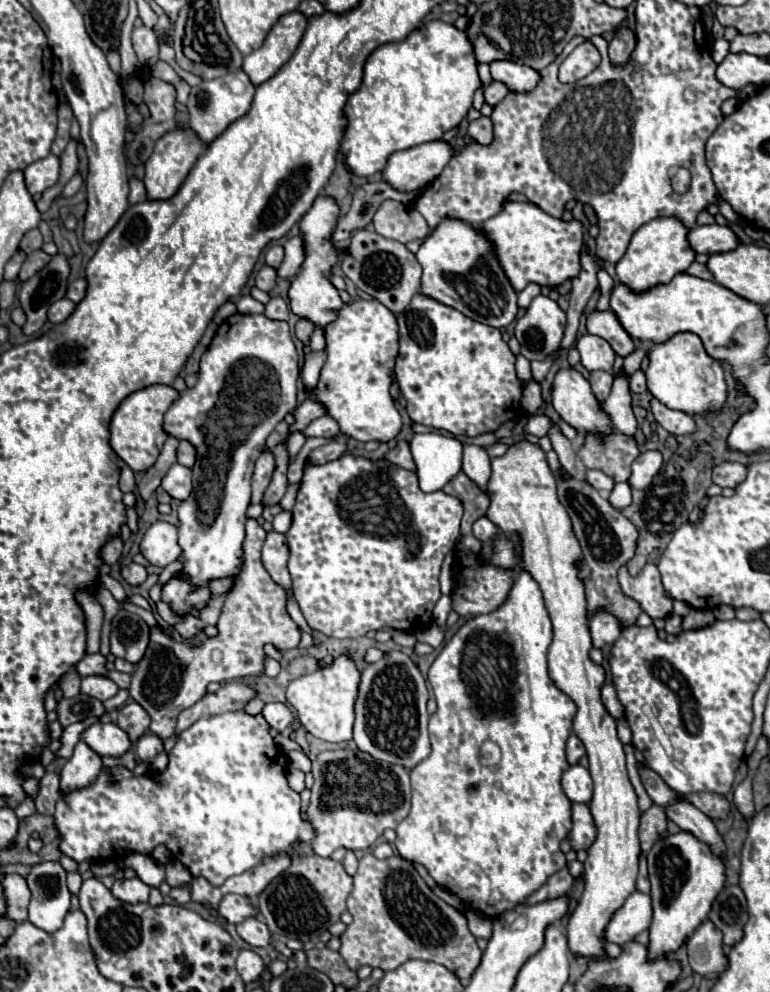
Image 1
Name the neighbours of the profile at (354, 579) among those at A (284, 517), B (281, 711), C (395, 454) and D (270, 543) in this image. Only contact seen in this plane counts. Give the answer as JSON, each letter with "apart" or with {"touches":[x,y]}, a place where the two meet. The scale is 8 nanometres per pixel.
{"A":{"touches":[291,522]},"B":"apart","C":{"touches":[401,467]},"D":{"touches":[287,560]}}

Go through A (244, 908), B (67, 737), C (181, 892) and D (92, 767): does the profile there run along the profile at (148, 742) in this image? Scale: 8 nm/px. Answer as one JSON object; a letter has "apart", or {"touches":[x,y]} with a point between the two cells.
{"A":"apart","B":"apart","C":"apart","D":"apart"}

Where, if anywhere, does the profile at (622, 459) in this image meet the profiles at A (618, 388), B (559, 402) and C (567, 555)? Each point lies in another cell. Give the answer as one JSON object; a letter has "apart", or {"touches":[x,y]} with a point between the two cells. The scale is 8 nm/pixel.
{"A":{"touches":[623,433]},"B":{"touches":[598,434]},"C":"apart"}

